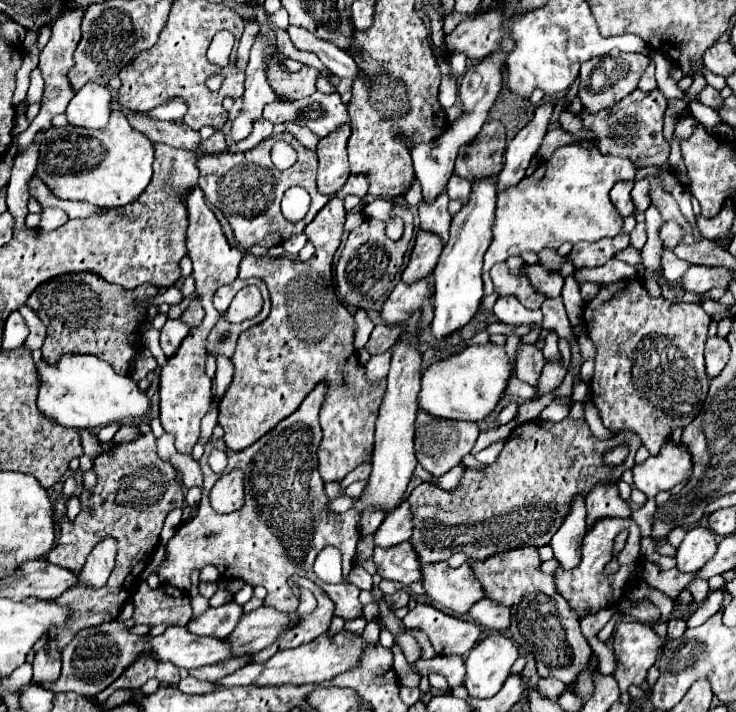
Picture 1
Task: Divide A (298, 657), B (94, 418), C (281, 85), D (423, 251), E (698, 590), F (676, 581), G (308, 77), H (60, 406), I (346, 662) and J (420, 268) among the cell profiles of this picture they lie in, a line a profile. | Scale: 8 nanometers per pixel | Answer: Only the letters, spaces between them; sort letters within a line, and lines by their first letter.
A I
B H
C G
D J
E
F

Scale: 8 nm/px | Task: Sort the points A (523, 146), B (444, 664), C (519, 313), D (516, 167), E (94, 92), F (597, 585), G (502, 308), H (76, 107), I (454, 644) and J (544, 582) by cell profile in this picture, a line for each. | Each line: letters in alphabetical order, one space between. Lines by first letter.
A D
B
C G
E H
F
I
J

